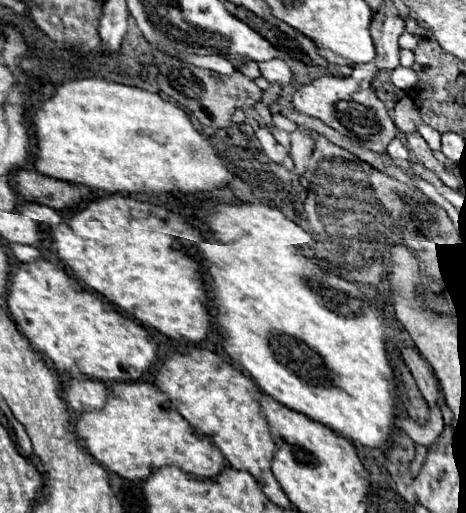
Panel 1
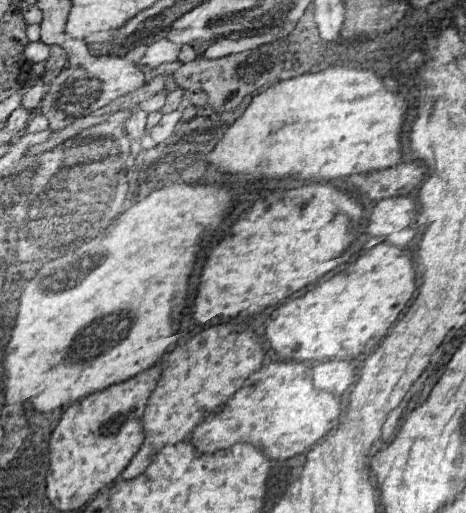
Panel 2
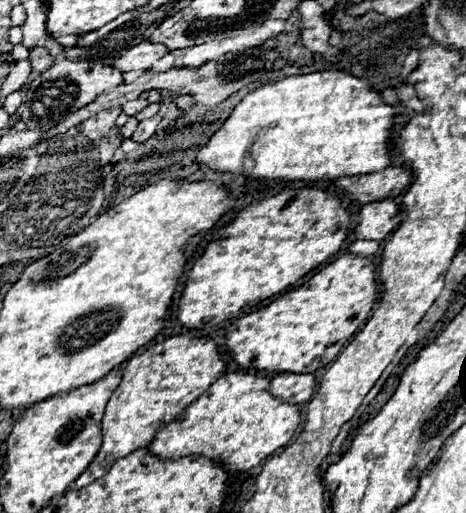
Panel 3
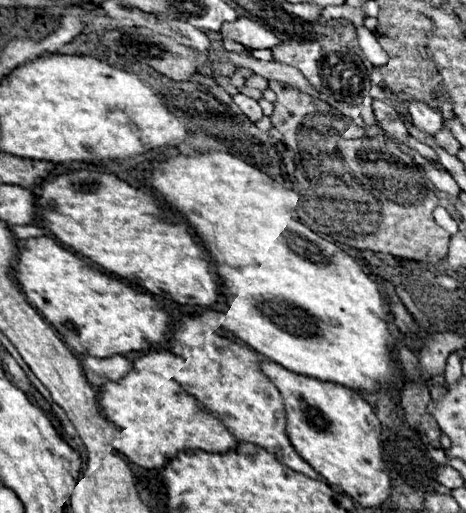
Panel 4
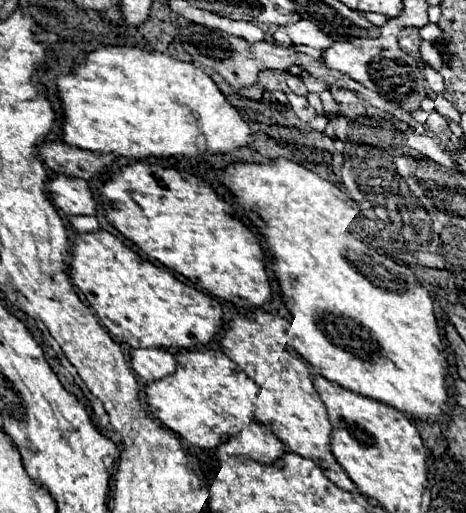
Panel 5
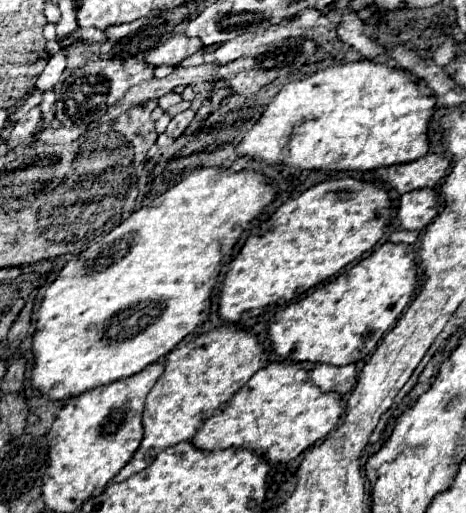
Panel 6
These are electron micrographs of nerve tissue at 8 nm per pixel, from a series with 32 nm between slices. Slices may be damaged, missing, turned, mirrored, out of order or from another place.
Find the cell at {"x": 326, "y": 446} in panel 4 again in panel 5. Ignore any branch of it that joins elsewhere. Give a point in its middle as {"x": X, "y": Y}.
{"x": 381, "y": 450}

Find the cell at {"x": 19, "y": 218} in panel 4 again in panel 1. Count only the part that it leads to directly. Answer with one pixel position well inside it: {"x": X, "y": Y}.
{"x": 15, "y": 222}

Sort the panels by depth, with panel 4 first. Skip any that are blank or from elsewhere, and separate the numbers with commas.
4, 6, 3, 5, 2, 1

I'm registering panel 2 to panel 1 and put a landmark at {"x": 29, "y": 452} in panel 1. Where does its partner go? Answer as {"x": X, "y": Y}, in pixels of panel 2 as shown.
{"x": 383, "y": 437}

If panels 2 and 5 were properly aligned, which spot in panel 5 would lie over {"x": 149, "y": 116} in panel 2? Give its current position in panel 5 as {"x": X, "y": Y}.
{"x": 319, "y": 96}

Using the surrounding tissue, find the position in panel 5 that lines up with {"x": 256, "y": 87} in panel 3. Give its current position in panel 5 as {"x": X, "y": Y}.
{"x": 190, "y": 63}

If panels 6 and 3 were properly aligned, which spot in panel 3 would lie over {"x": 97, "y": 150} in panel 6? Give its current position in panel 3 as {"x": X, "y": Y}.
{"x": 63, "y": 155}

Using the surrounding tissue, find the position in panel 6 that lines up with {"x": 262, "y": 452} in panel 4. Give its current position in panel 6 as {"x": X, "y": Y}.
{"x": 170, "y": 452}

